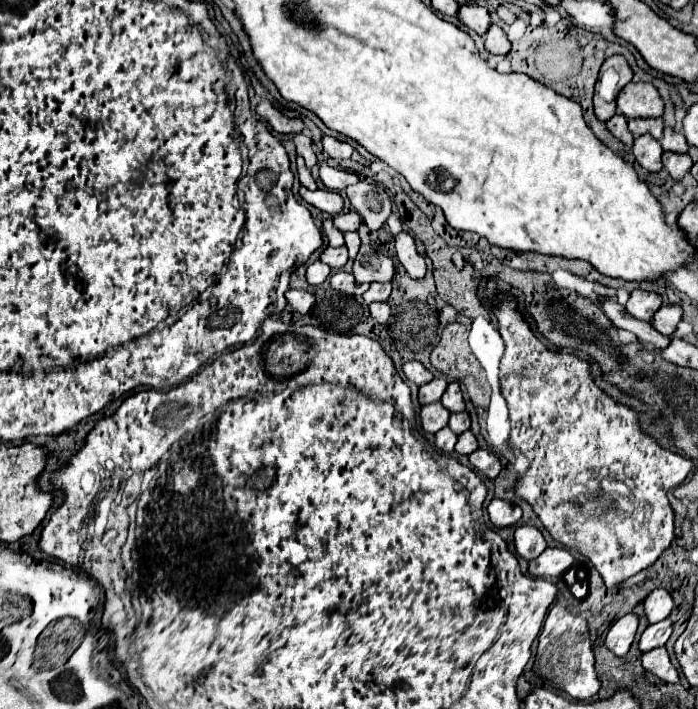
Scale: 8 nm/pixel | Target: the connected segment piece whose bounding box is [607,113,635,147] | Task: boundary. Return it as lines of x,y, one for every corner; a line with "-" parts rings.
617,113
617,115
613,115
609,121
607,121
607,129
611,131
611,135
615,135
621,143
625,143
625,145
633,145
633,135
629,133
629,129
627,129
627,119
621,115
621,113

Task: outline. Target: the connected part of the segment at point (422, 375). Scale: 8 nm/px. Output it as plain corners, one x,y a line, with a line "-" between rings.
409,361
409,363
405,363
405,365
403,365
403,373
405,373
405,377
407,377
409,381
413,381
413,383
417,383
417,385
423,385
423,383
429,383
429,381
435,379
435,375
433,375
427,367
423,367
419,361

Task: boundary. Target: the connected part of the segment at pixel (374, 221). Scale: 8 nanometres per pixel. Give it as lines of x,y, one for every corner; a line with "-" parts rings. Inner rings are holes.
359,181
357,185
345,189
345,193
371,231
379,231
385,225
391,215
391,199
385,187

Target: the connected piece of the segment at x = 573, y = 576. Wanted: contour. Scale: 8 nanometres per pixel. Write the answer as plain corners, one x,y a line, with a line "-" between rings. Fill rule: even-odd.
582,568
577,569
576,573
570,571
564,574
564,581
577,599
583,599
589,591
588,572

